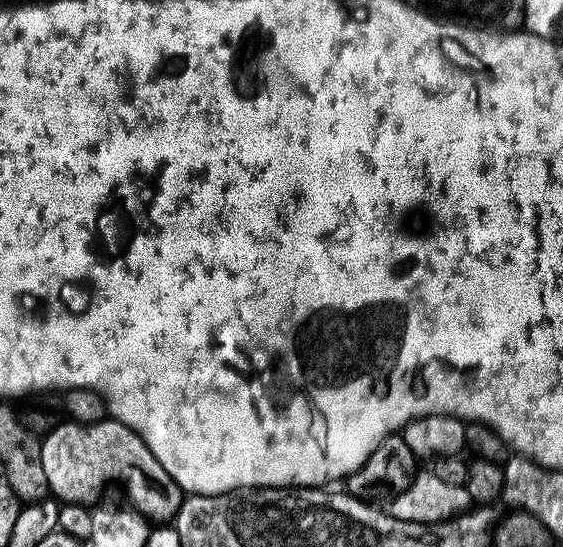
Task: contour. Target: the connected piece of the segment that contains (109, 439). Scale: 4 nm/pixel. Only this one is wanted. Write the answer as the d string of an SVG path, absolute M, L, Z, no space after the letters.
M116 419L91 420L89 422L62 422L55 423L49 432L41 437L42 461L44 462L44 478L48 478L50 492L59 501L67 504L93 505L98 495L105 490L106 484L115 480L122 484L126 496L131 500L133 507L150 522L170 522L178 515L178 507L182 504L184 493L178 483L169 476L156 462L156 454L148 450L148 446L126 424Z

